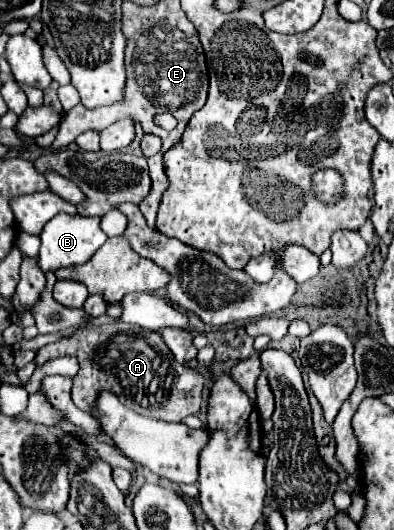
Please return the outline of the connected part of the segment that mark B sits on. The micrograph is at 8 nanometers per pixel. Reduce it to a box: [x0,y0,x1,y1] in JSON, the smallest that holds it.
[39,212,107,272]

